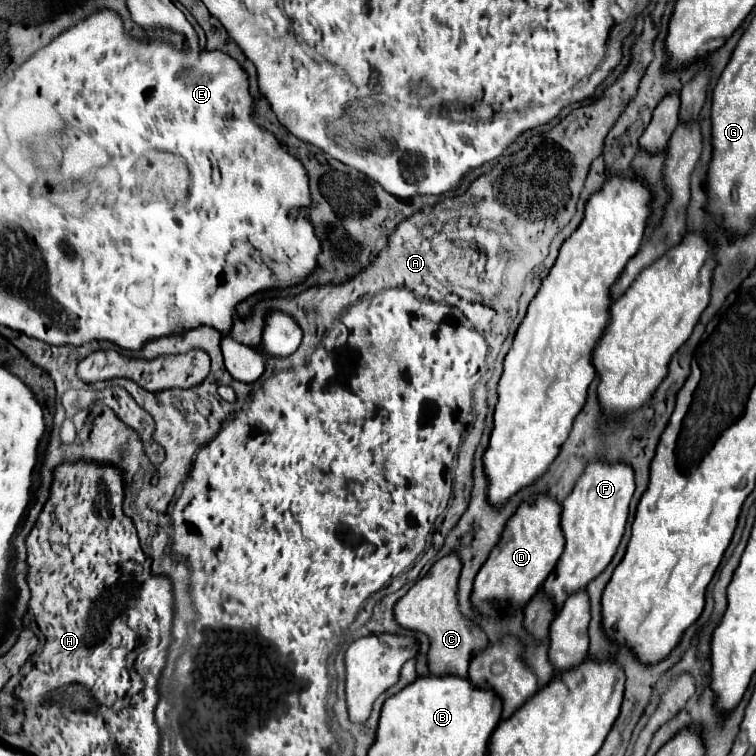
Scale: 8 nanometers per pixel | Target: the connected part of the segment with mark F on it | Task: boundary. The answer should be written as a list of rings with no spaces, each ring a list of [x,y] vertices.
[[[591,461],[577,479],[573,491],[563,501],[561,527],[565,533],[565,549],[543,583],[543,589],[553,597],[555,609],[561,609],[565,599],[579,589],[585,589],[613,559],[625,531],[629,501],[635,491],[631,465]]]

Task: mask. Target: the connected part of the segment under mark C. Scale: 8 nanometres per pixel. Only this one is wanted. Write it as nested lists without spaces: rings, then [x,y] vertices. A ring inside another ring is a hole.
[[[449,553],[441,557],[429,573],[419,579],[405,597],[401,597],[395,605],[395,619],[405,629],[421,631],[429,635],[431,649],[429,649],[429,669],[433,675],[459,675],[467,677],[467,667],[475,651],[489,645],[485,631],[473,625],[461,611],[457,601],[457,581],[459,581],[459,555]]]

